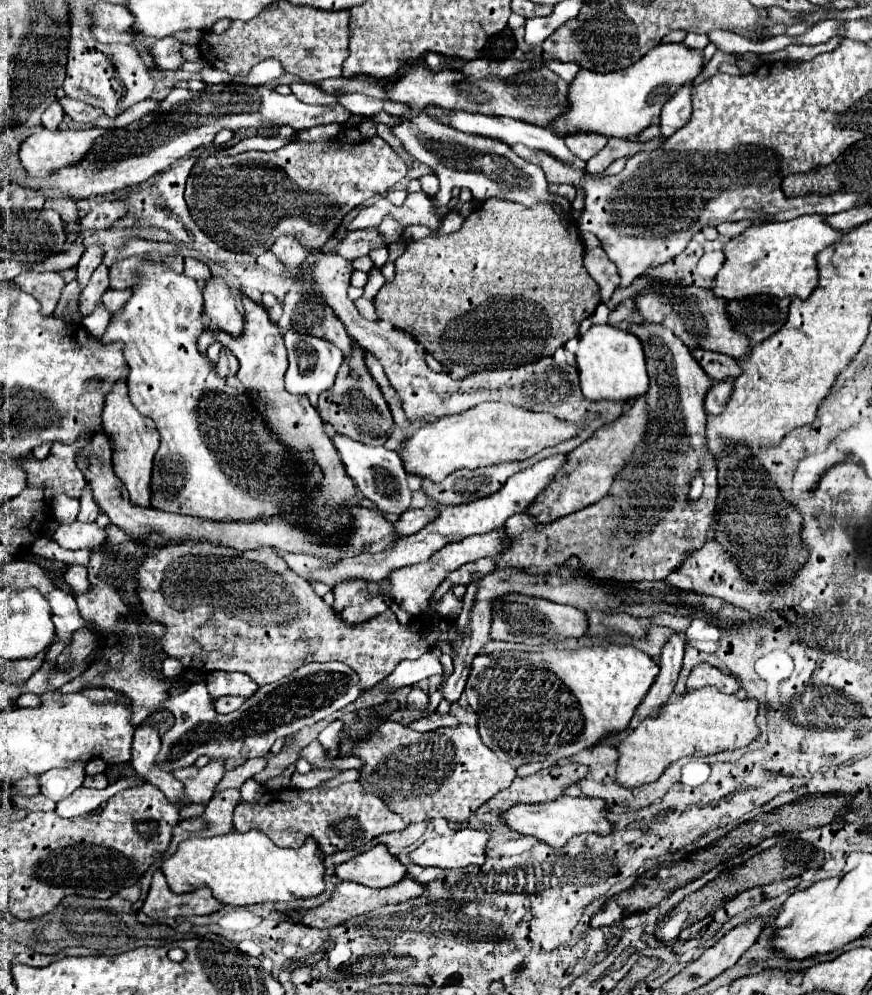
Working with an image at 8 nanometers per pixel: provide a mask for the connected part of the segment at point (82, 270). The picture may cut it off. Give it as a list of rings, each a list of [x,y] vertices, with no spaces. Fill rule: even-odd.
[[[92,247],[87,249],[77,264],[77,280],[80,283],[81,290],[90,283],[90,275],[101,264],[104,257],[102,249],[98,247]]]

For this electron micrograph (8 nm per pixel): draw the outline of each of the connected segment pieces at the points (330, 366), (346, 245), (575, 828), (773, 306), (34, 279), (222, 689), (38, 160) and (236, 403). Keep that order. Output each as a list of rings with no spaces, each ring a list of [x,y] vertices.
[[[294,331],[284,335],[284,343],[286,343],[286,351],[288,351],[288,363],[290,363],[288,371],[284,375],[288,393],[320,395],[334,385],[336,373],[344,363],[344,357],[338,351],[338,347],[334,347],[332,343],[326,343],[324,339],[318,339],[318,337],[312,337],[312,335],[298,335]]]
[[[362,229],[362,231],[352,231],[344,239],[340,239],[338,245],[334,247],[334,253],[352,261],[356,257],[368,255],[368,251],[376,245],[384,245],[384,239],[380,239],[376,229]]]
[[[558,797],[554,801],[544,801],[544,803],[516,803],[508,811],[504,811],[500,817],[502,821],[512,829],[522,835],[532,835],[550,847],[562,847],[572,835],[578,833],[598,833],[598,835],[608,835],[612,831],[612,823],[604,817],[604,801],[598,797]]]
[[[758,295],[726,301],[726,313],[734,329],[748,335],[750,343],[756,345],[762,339],[774,335],[782,327],[782,323],[786,323],[788,305],[788,297],[778,299],[770,295]]]
[[[26,271],[20,273],[14,283],[20,291],[26,291],[34,295],[42,307],[42,315],[52,315],[56,309],[56,303],[60,299],[60,291],[64,289],[64,279],[58,273],[36,273]]]
[[[210,671],[206,675],[206,685],[210,695],[222,697],[222,695],[240,695],[240,697],[250,697],[254,691],[258,691],[258,685],[242,673],[224,673],[224,671]]]
[[[40,129],[38,133],[30,135],[22,145],[20,145],[20,163],[30,171],[32,177],[46,177],[50,175],[50,171],[56,171],[60,167],[66,167],[70,163],[76,163],[78,159],[82,159],[82,155],[86,155],[86,151],[90,149],[90,143],[94,143],[94,139],[98,135],[106,133],[104,129]]]
[[[146,257],[140,259],[138,283],[134,283],[130,291],[132,295],[126,305],[112,313],[106,333],[96,339],[100,343],[124,343],[124,359],[130,367],[130,401],[156,423],[160,433],[160,449],[154,457],[150,483],[150,507],[212,521],[240,521],[288,513],[294,505],[300,505],[306,499],[302,487],[318,487],[322,473],[316,465],[302,465],[284,451],[266,429],[262,417],[252,411],[252,407],[246,407],[246,397],[226,387],[224,379],[216,373],[216,365],[208,355],[200,353],[198,337],[206,329],[206,323],[200,315],[202,291],[198,283],[184,273],[176,273],[170,265]]]

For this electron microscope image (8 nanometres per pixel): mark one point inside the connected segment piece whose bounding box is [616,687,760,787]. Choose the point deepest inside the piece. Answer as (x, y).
(705, 721)

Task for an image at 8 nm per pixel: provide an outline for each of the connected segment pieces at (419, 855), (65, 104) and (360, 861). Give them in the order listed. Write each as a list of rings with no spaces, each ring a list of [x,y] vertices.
[[[460,829],[452,835],[424,841],[418,849],[408,853],[408,857],[422,867],[462,869],[468,865],[482,865],[488,837],[486,831]]]
[[[62,97],[62,99],[58,99],[58,103],[62,105],[64,113],[70,115],[74,121],[92,121],[94,123],[94,119],[98,115],[102,115],[102,111],[98,111],[98,109],[82,103],[82,101],[74,101],[70,97]]]
[[[376,845],[366,853],[352,857],[346,863],[336,865],[336,877],[342,881],[354,881],[366,887],[382,889],[398,883],[406,875],[406,867],[388,853],[384,845]]]

